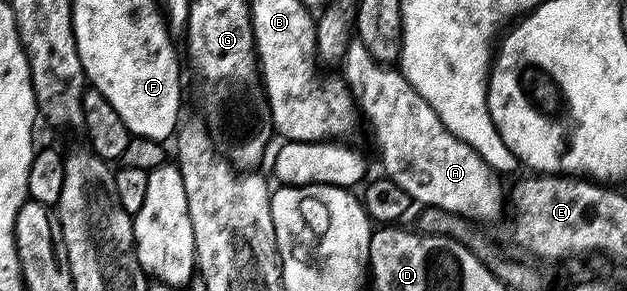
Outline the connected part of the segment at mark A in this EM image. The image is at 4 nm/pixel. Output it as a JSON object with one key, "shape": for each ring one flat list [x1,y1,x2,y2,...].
{"shape":[[350,39,343,61,343,79,353,93,360,115,369,123,373,131,373,140,377,143,377,152,381,155,381,164,385,167,384,175,394,180,418,205,427,208,441,208,460,216,466,221,497,220,501,211,507,208,507,188,501,185,502,177,493,171,487,162,471,146,467,146,455,134,443,126,439,114,425,99,409,85,407,78,396,67,381,64,363,46,360,40]]}

